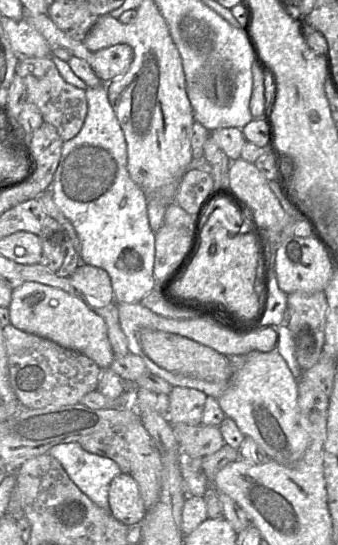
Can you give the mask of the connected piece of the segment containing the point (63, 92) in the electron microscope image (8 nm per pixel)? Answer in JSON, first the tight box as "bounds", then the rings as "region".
{"bounds":[16,56,87,142],"region":[[[51,56],[19,60],[16,66],[16,74],[25,83],[27,102],[37,106],[43,121],[56,128],[63,142],[74,138],[81,130],[87,115],[86,90],[67,83],[60,75]]]}

